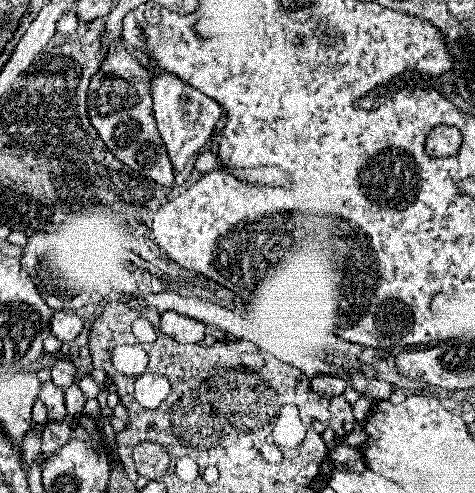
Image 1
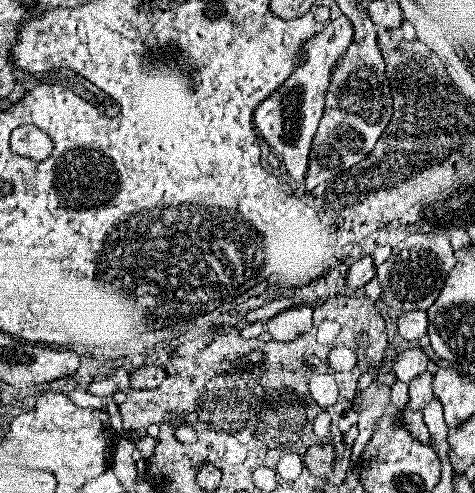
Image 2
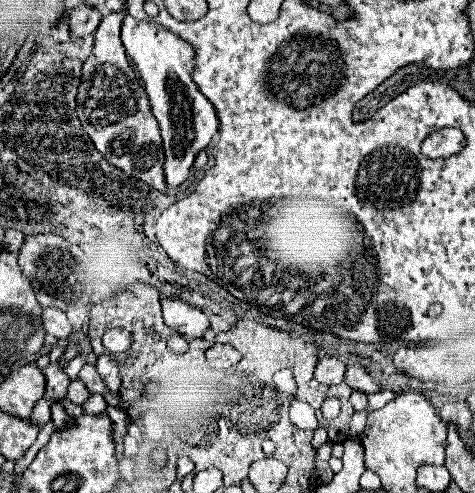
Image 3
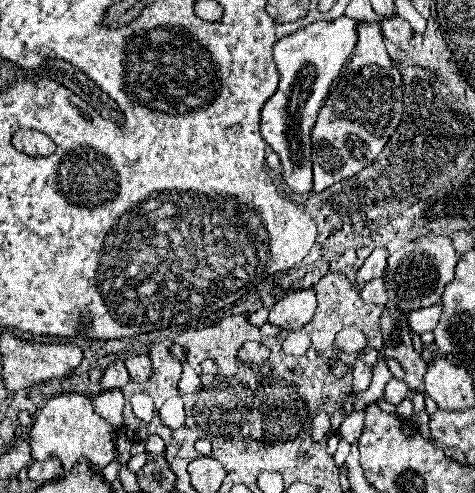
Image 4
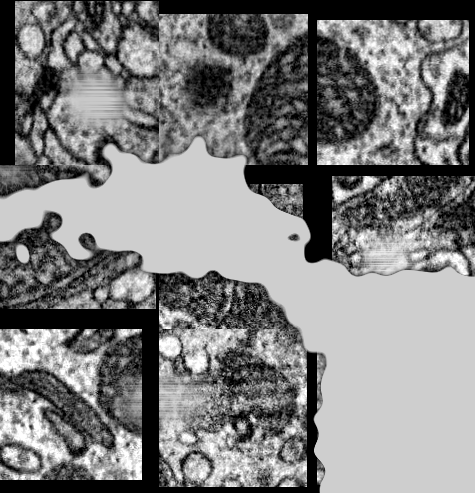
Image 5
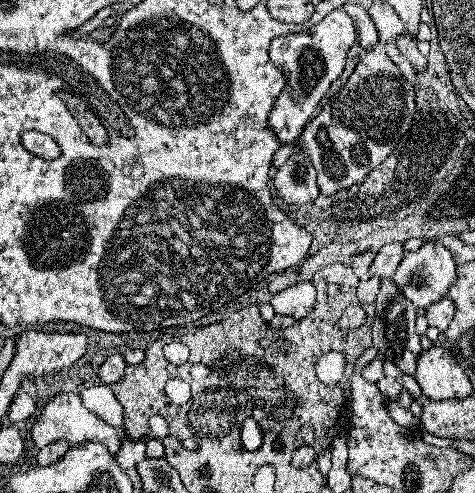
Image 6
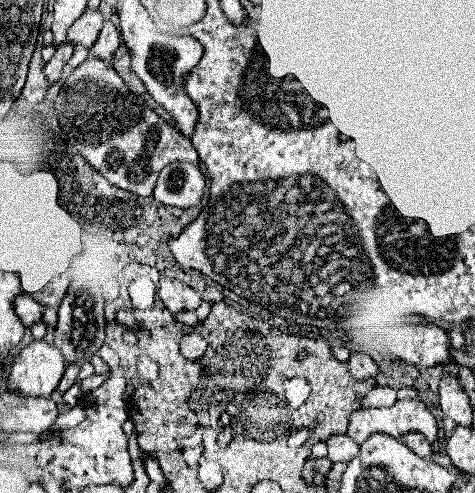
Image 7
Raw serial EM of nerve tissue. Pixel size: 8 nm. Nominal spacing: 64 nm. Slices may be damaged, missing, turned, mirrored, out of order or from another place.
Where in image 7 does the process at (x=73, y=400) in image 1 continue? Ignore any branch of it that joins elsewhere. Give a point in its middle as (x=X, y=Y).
(x=86, y=386)

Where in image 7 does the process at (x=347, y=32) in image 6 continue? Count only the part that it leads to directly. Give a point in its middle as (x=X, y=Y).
(x=161, y=61)

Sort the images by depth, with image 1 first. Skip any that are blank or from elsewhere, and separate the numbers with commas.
1, 2, 3, 4, 5, 6, 7

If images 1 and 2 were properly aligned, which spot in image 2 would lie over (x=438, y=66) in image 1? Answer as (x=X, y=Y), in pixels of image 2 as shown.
(x=36, y=66)

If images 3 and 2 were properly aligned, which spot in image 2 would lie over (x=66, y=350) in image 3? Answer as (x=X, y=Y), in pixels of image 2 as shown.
(x=408, y=350)

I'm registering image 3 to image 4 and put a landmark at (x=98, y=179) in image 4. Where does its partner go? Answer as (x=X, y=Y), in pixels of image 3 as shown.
(x=376, y=179)

